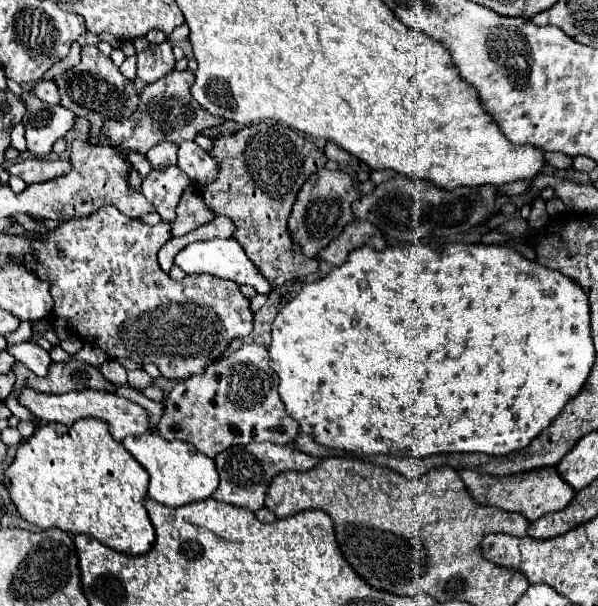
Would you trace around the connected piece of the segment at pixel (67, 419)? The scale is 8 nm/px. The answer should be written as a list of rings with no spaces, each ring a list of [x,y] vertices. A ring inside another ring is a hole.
[[[26,387],[26,389],[20,389],[18,403],[24,405],[28,411],[32,411],[40,421],[52,421],[52,423],[60,423],[60,425],[72,425],[74,421],[84,419],[84,417],[102,419],[108,423],[110,435],[116,441],[122,441],[126,435],[140,435],[140,433],[150,431],[148,415],[140,405],[136,405],[124,397],[118,397],[116,393],[108,393],[108,391],[82,389],[82,391],[70,391],[70,393],[62,393],[62,395],[44,395],[44,393],[38,393],[38,391]]]

